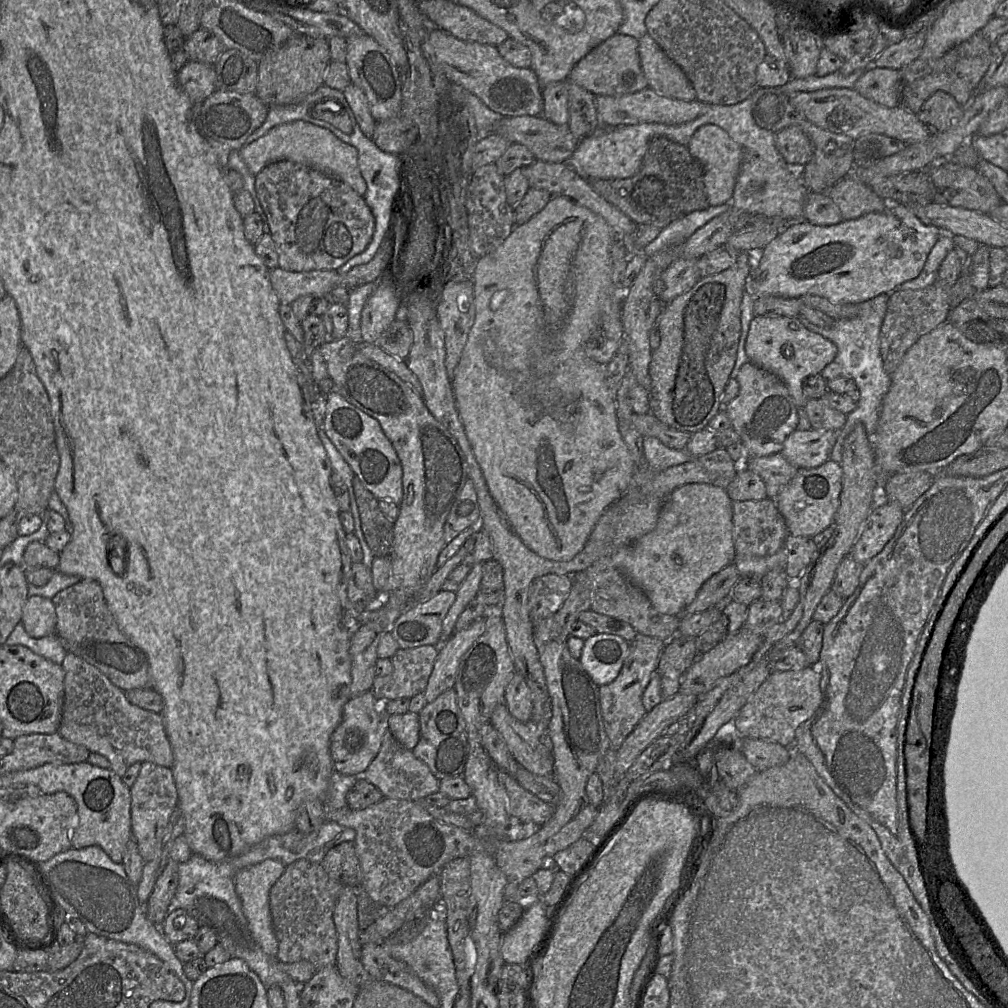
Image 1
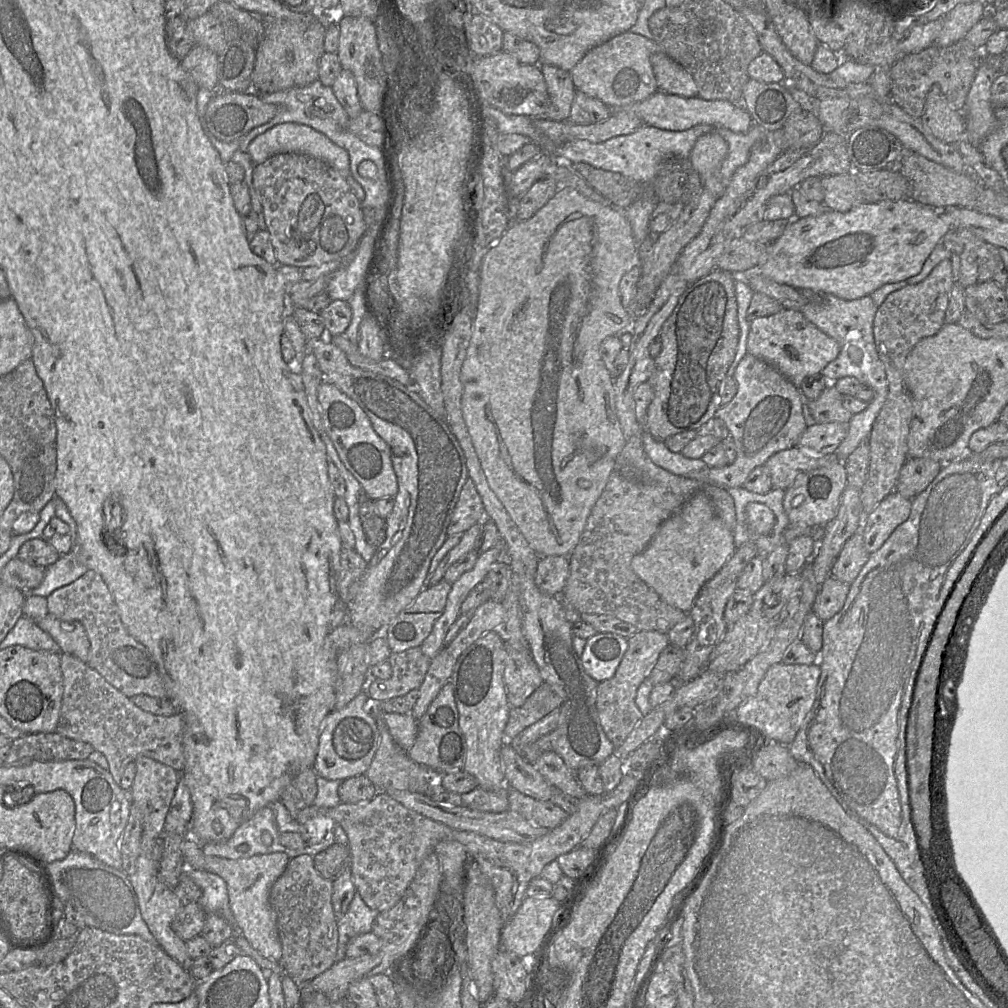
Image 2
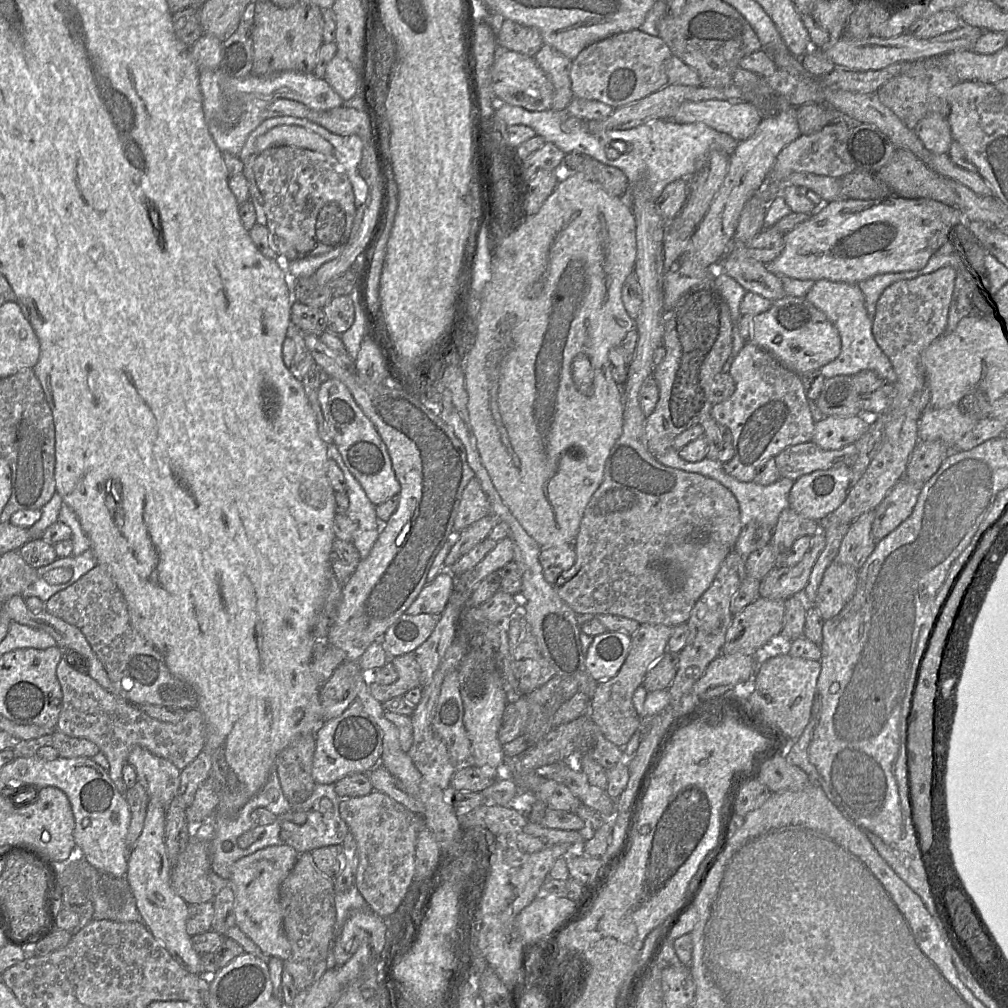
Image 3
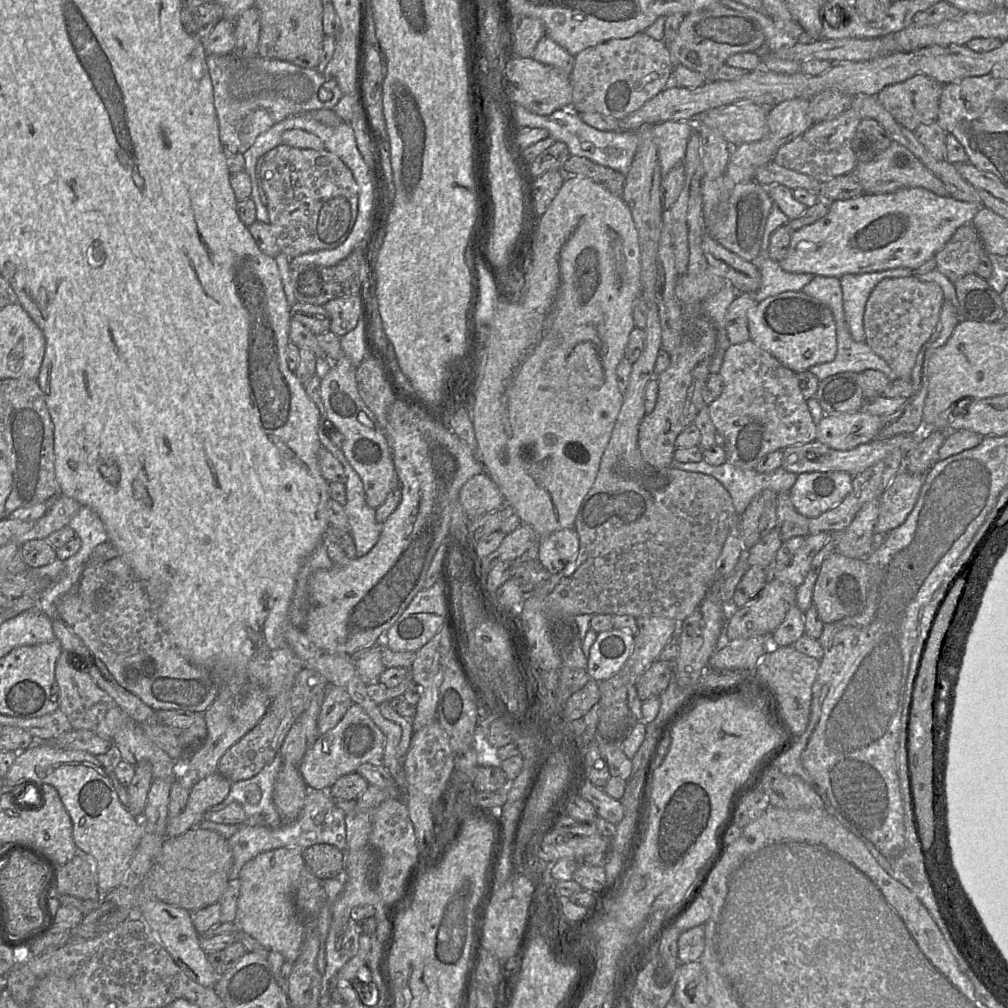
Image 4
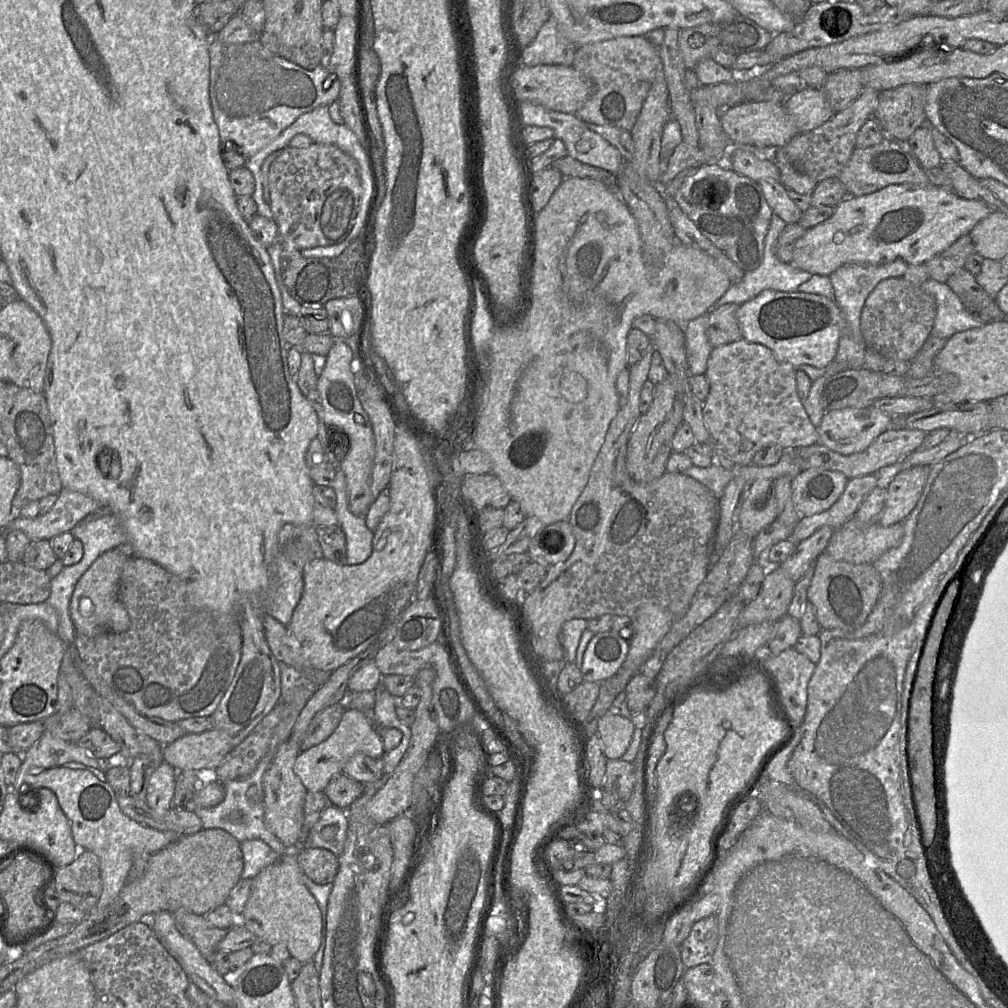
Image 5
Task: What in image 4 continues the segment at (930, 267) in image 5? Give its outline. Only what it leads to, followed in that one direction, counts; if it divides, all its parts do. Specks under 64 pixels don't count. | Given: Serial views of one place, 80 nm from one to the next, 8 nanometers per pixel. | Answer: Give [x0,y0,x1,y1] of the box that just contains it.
[935,223,987,283]

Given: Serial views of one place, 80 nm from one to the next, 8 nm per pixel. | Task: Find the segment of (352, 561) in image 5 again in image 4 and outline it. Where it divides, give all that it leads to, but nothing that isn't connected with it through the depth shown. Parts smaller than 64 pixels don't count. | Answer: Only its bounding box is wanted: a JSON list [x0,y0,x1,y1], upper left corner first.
[330,449,383,558]

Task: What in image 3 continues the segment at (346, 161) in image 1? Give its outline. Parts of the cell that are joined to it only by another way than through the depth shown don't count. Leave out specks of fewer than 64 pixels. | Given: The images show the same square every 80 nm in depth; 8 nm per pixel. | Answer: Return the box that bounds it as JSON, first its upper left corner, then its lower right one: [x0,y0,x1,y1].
[256,125,334,155]

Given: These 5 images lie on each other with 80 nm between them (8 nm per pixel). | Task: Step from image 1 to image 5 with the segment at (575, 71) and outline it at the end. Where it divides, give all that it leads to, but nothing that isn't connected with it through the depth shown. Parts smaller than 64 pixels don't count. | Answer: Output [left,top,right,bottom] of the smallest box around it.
[572,35,662,132]

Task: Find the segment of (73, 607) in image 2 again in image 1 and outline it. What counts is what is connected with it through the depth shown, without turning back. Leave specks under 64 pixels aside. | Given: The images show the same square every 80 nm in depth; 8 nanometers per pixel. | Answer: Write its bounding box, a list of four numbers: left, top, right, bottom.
[51,578,151,691]

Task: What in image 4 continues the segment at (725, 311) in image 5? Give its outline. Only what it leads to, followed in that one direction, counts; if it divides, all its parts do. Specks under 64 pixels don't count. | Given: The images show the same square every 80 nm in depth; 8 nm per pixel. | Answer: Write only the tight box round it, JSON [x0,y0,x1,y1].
[726,294,757,344]

